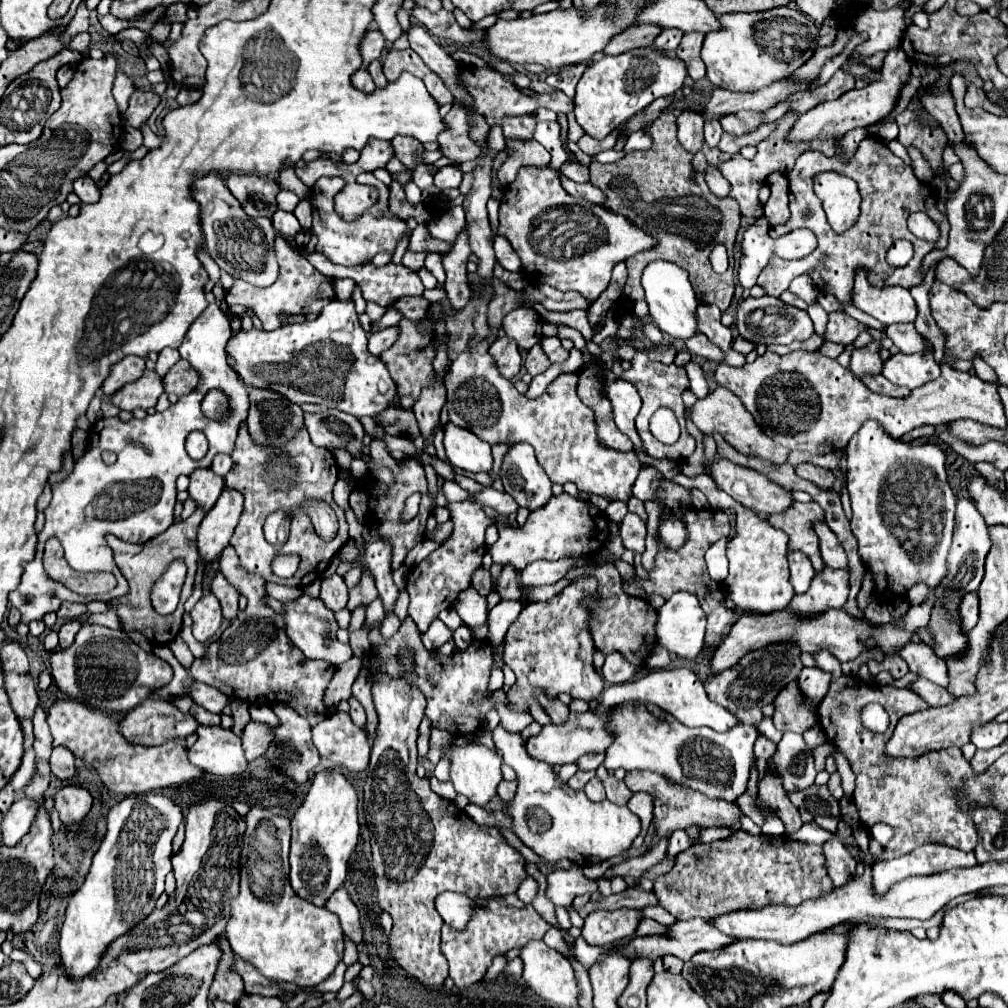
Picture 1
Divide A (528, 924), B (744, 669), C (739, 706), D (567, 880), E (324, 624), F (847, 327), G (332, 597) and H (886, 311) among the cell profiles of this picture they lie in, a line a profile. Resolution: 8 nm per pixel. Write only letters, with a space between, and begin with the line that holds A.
A
B C
D
E
F
G
H

